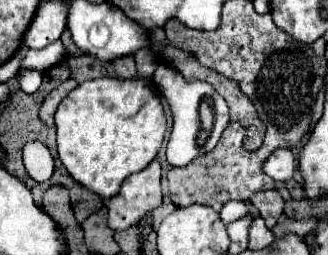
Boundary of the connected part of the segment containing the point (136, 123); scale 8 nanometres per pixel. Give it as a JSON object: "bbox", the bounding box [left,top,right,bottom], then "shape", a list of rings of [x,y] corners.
{"bbox":[56,78,166,200],"shape":[[[142,78],[86,80],[56,110],[56,142],[62,164],[76,182],[102,196],[102,200],[116,196],[130,174],[144,170],[156,158],[164,132],[166,120],[160,98]]]}

